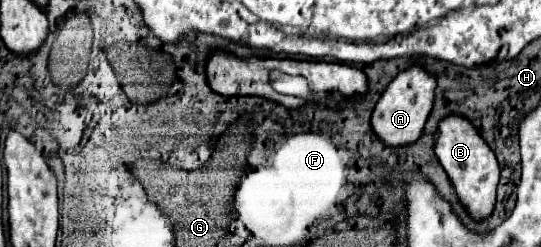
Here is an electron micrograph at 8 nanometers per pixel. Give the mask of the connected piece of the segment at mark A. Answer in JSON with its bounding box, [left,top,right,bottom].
[372,66,436,146]

